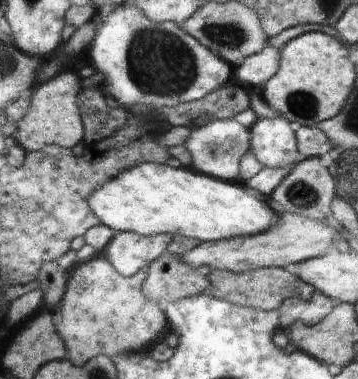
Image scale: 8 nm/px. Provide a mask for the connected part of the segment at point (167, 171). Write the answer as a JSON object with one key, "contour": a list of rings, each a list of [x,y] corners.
{"contour":[[[149,162],[121,172],[121,176],[111,182],[107,180],[89,196],[89,205],[102,224],[115,234],[179,234],[199,243],[259,234],[278,223],[277,214],[265,208],[267,204],[263,200],[257,200],[257,196],[237,184],[221,182],[185,168]]]}

